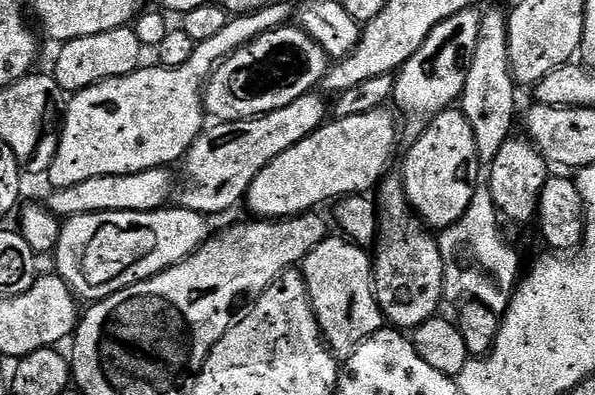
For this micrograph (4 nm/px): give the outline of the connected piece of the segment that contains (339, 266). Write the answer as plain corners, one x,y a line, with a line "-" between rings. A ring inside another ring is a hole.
328,236
316,244
303,259
301,273
323,341
327,343
332,354
345,360
366,338
372,338
378,330
384,329
385,319
375,299
372,255
364,247
356,246
354,241
343,236
338,237

